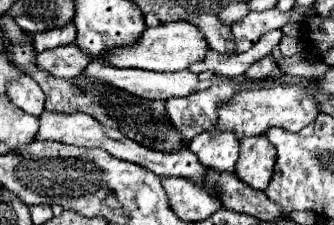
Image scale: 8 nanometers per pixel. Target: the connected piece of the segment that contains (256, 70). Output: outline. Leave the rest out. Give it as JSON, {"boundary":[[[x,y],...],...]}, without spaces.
{"boundary":[[[266,56],[266,58],[262,58],[262,60],[254,62],[254,64],[248,68],[246,78],[254,80],[254,78],[264,78],[264,76],[270,76],[270,74],[272,74],[276,68],[278,68],[276,60],[274,60],[272,56]]]}

